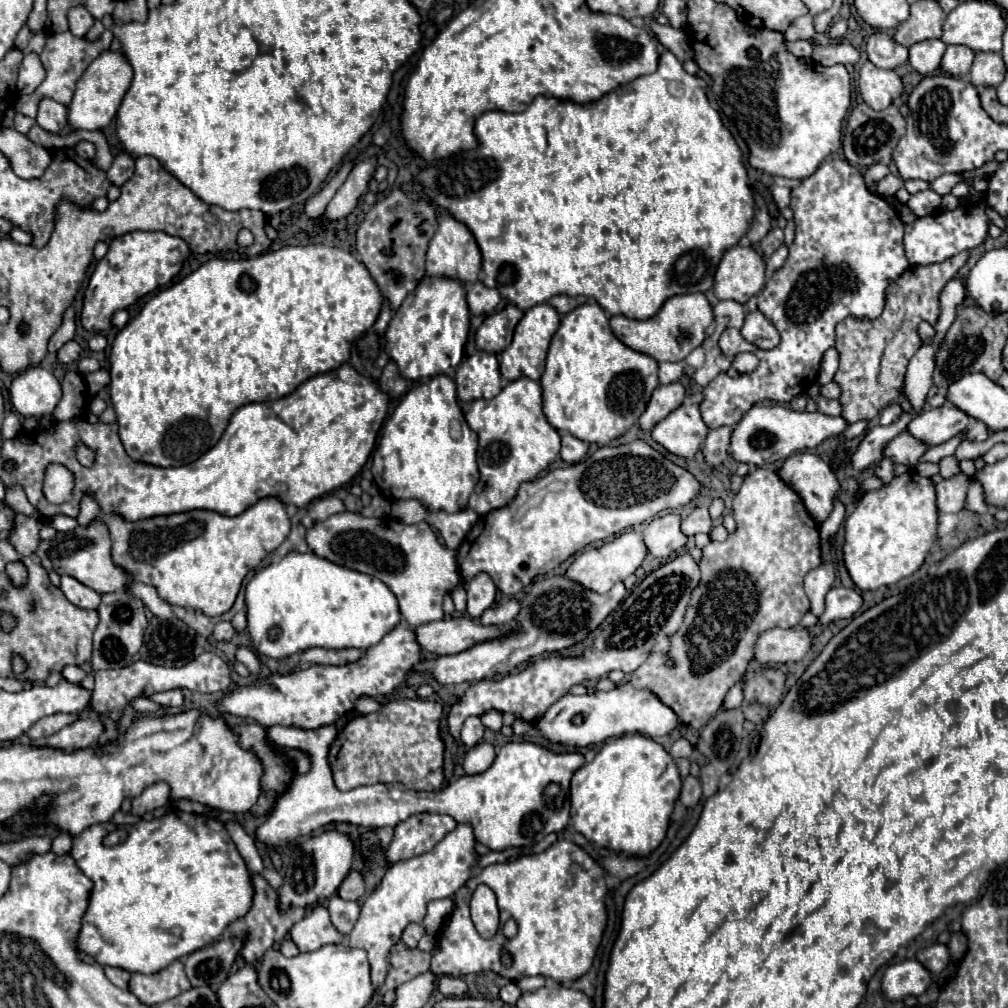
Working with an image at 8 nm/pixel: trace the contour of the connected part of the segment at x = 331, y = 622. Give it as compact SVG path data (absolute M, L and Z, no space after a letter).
M294 550L288 552L280 562L270 564L254 574L254 578L246 586L246 612L248 632L254 648L270 658L286 658L314 646L366 650L378 644L392 628L396 628L396 624L402 622L396 596L382 580L332 564L330 560L324 560L314 552L300 554Z

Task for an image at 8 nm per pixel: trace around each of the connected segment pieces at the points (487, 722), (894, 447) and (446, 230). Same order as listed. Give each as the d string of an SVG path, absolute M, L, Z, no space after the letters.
M496 710L486 712L486 714L482 716L482 724L484 724L486 728L490 728L490 730L498 732L498 730L502 728L502 714L500 714L500 712L496 712Z
M902 432L886 446L884 456L890 458L894 464L916 468L926 450L930 450L928 444L924 444L922 440L916 440L910 432Z
M444 214L426 252L426 276L448 276L462 282L476 282L480 276L480 268L482 268L482 254L470 228L460 220L456 220L454 216Z

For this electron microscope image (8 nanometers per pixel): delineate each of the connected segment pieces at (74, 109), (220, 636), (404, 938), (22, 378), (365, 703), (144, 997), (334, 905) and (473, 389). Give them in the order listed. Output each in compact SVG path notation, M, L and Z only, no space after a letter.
M112 50L102 52L88 66L84 76L76 84L76 92L74 92L74 98L70 102L70 110L68 110L70 126L82 128L82 130L106 128L110 124L110 120L116 116L118 106L130 88L130 82L132 82L132 66L126 60L126 56L122 56L120 52L112 52Z
M218 622L212 636L214 636L214 640L220 642L220 640L232 640L234 634L236 634L236 630L234 630L234 626L230 622Z
M408 926L405 928L401 936L401 941L404 942L404 946L408 948L414 948L420 940L420 936L425 934L425 930L422 926Z
M28 368L14 378L10 400L22 416L48 416L62 398L62 390L54 374Z
M360 698L358 702L356 702L356 712L358 714L372 714L372 712L378 712L382 708L382 704L380 702L376 702L374 698Z
M178 960L150 976L132 974L132 980L128 982L128 990L136 998L140 998L144 1004L150 1004L150 1006L162 1004L164 1000L170 1000L188 988L190 988L190 982L184 974L182 962L178 962Z
M334 894L330 900L328 900L328 912L330 912L330 918L332 918L332 924L334 928L340 932L340 934L350 934L350 930L354 928L356 920L358 920L358 914L360 914L360 906L356 902L346 902L342 900L338 894Z
M474 354L456 370L456 388L462 402L472 402L478 398L494 398L500 386L500 370L496 356Z

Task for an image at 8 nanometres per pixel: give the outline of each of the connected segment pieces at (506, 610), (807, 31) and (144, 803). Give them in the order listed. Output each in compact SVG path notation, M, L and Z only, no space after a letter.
M514 598L514 600L508 600L500 606L492 606L488 608L482 616L480 616L480 624L484 626L504 626L504 624L510 624L516 614L518 614L518 608L520 608L520 602Z
M800 16L796 18L788 30L784 32L786 40L810 40L814 36L814 26L812 26L812 16Z
M164 782L148 786L140 796L132 800L132 816L144 816L144 812L152 812L154 808L160 808L168 802L170 788Z

